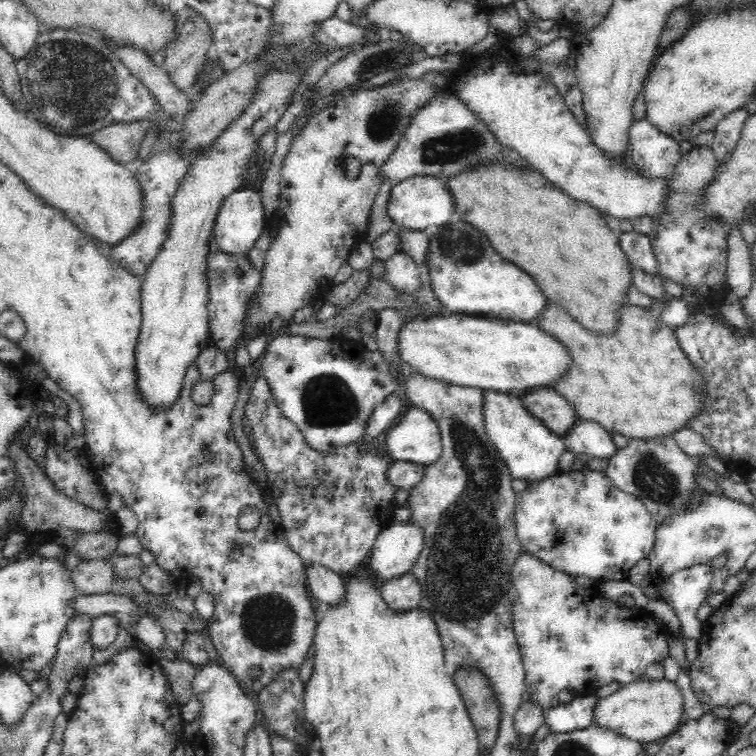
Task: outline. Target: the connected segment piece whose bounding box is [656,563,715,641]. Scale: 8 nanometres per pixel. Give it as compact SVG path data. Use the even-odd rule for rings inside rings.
M711 563L697 564L673 572L664 584L656 578L658 590L664 594L660 598L674 610L684 634L691 640L699 641L702 636L704 623L696 617L696 612L707 597L714 570Z

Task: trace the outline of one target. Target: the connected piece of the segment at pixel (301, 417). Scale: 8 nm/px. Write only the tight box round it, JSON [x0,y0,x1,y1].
[258,334,398,453]

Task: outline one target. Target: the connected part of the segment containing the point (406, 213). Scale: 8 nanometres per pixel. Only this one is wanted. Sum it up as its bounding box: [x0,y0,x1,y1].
[388,176,456,231]

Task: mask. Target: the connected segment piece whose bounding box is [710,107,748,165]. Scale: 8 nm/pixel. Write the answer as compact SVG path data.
M745 107L735 110L725 116L714 130L714 140L710 144L714 155L717 158L717 164L724 164L727 157L733 151L742 130L742 125L747 119L748 112Z

